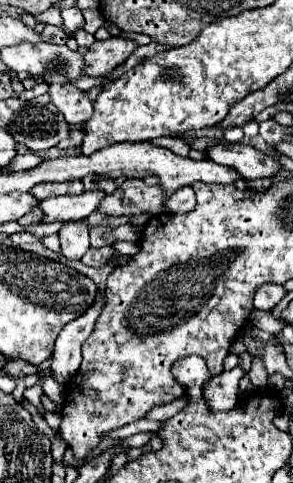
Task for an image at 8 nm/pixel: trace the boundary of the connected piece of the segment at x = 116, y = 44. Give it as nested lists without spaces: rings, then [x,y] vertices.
[[[109,37],[107,41],[95,41],[85,55],[85,73],[91,77],[103,77],[121,63],[125,63],[135,49],[137,43],[123,37]]]

